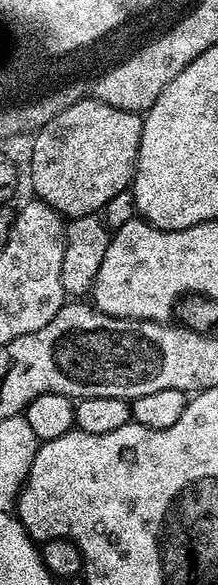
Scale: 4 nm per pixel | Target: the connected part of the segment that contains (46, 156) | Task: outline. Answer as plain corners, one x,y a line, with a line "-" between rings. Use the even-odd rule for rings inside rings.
95,97
64,109
34,135
31,183
34,194
67,220
98,215
116,193
133,184
143,116
113,108

